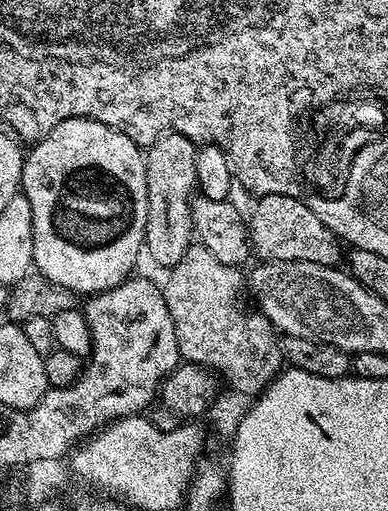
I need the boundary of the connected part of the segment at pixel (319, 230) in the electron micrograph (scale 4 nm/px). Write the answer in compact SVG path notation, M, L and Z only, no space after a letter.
M279 193L278 195L260 195L255 198L256 206L252 209L252 217L247 218L248 240L253 254L265 261L301 261L302 263L318 263L319 265L339 266L342 261L342 242L310 211L307 200L296 198L292 193Z

